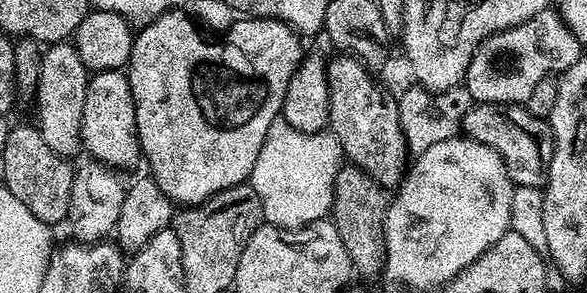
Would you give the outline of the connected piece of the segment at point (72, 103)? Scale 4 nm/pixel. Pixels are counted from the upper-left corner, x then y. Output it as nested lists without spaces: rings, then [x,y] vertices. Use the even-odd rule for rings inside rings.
[[[69,41],[55,42],[45,47],[36,91],[38,97],[36,125],[42,131],[48,148],[52,148],[52,152],[61,154],[67,160],[73,159],[73,154],[83,149],[82,117],[90,79],[91,75],[86,69],[84,60],[80,60],[76,48]]]

